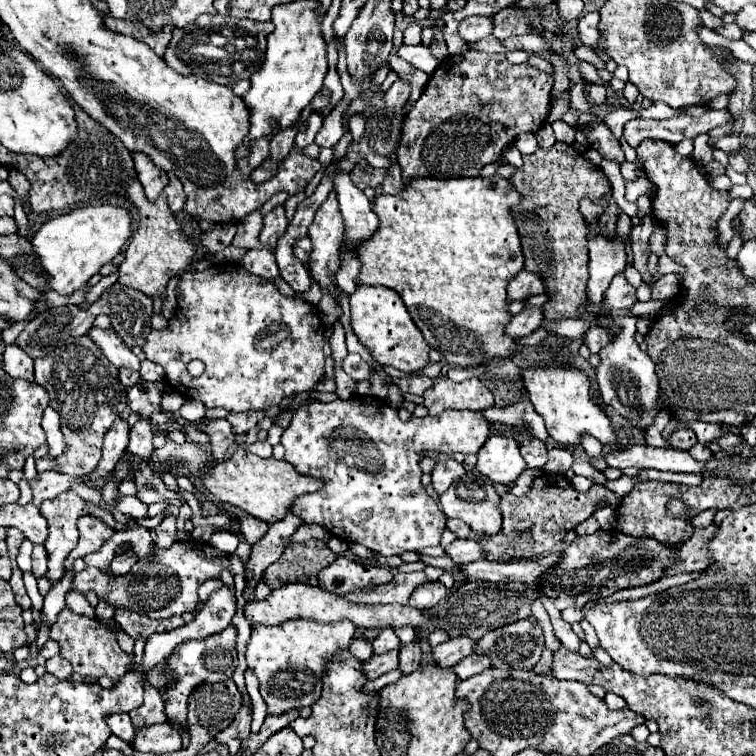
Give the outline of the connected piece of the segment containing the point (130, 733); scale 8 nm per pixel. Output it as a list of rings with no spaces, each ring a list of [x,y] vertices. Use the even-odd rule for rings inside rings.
[[[111,715],[111,717],[107,717],[107,725],[111,727],[113,735],[117,735],[119,739],[123,739],[127,745],[133,747],[135,727],[133,727],[129,715]]]

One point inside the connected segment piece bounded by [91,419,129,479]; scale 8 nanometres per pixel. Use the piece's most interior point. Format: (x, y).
(116, 440)

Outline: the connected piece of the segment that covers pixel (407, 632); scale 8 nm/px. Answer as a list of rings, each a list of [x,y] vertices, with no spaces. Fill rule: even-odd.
[[[405,625],[405,627],[397,627],[397,629],[393,629],[393,631],[395,631],[395,635],[401,639],[401,643],[411,643],[411,641],[419,639],[417,631],[415,631],[413,627],[409,627],[409,625]]]

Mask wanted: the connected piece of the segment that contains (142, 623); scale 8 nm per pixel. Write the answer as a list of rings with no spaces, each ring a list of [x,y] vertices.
[[[119,607],[115,611],[115,621],[123,627],[125,633],[129,633],[131,637],[151,637],[153,633],[161,633],[161,631],[171,631],[177,627],[183,627],[185,621],[181,617],[171,617],[171,619],[147,619],[143,615],[135,615],[133,611],[127,611],[125,607]]]

